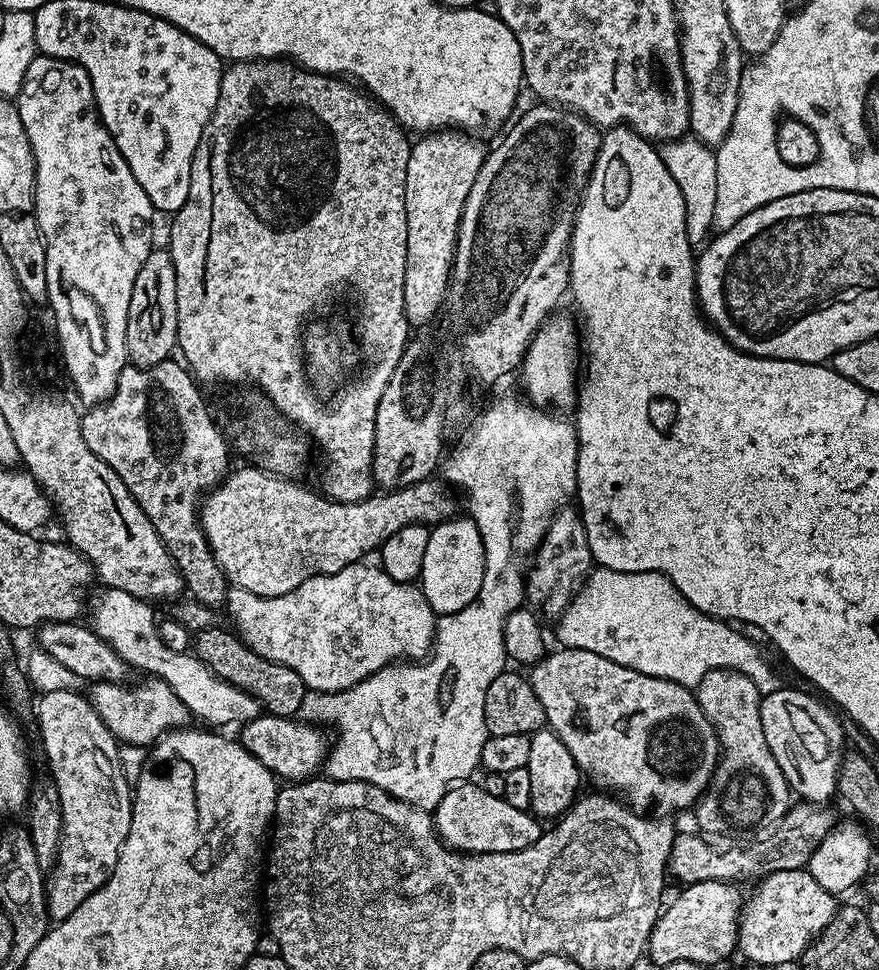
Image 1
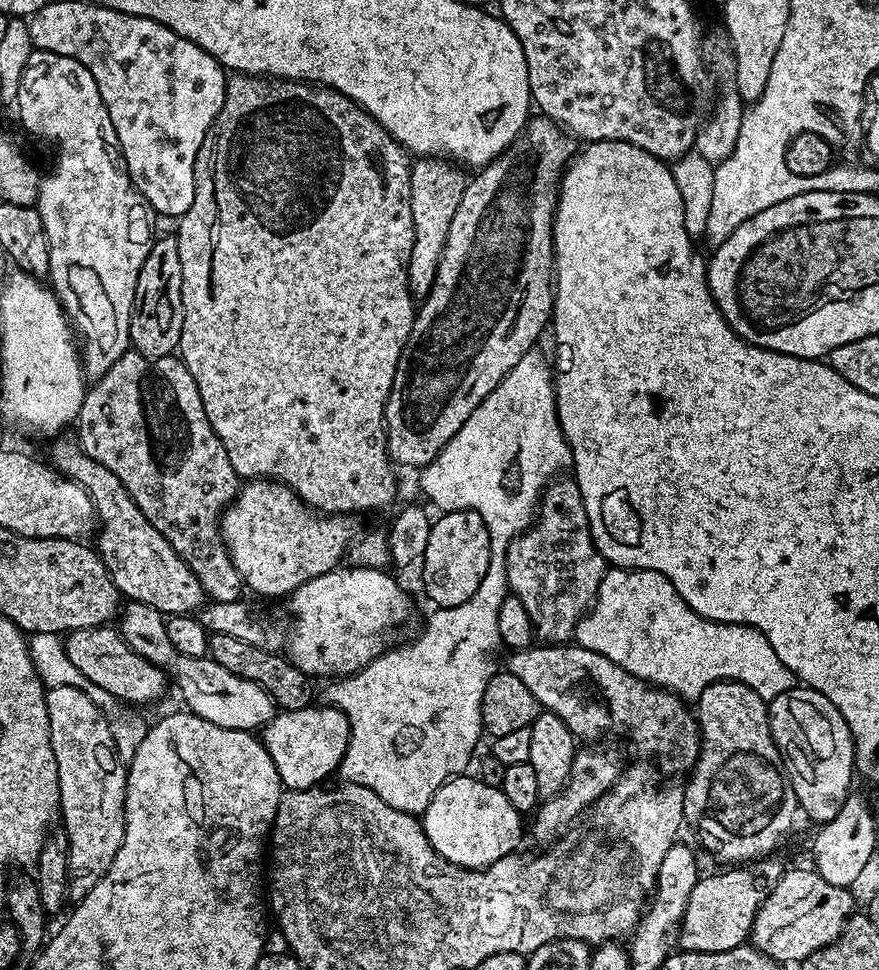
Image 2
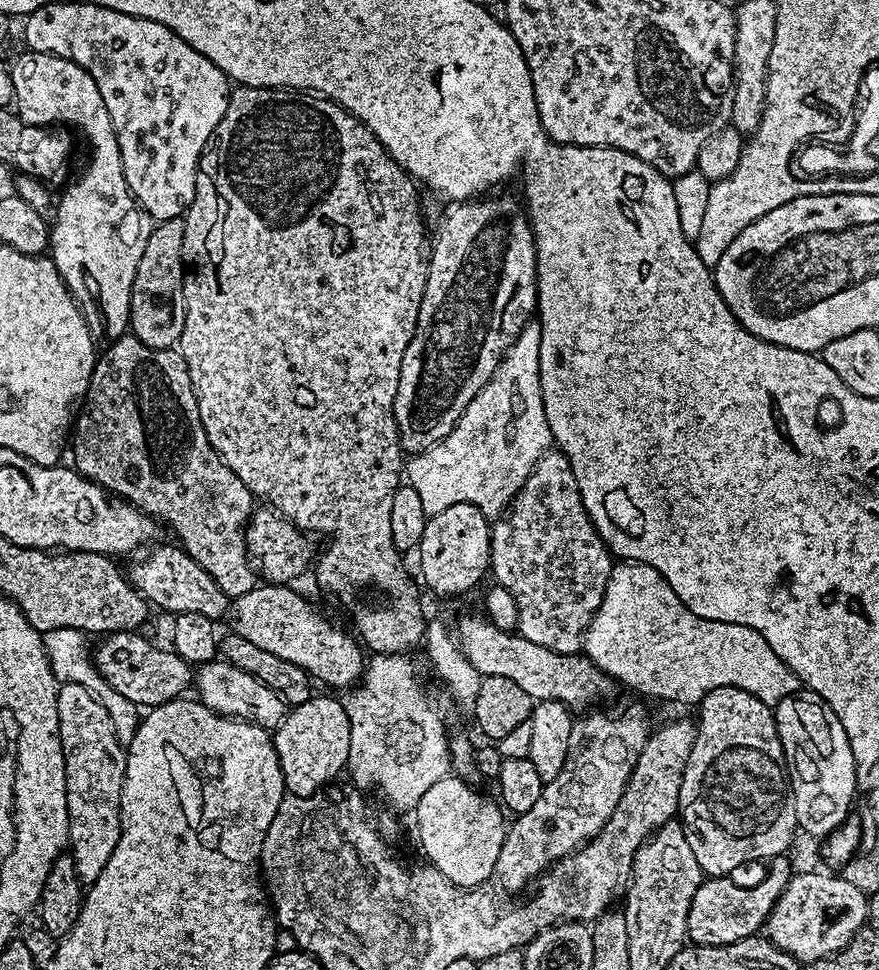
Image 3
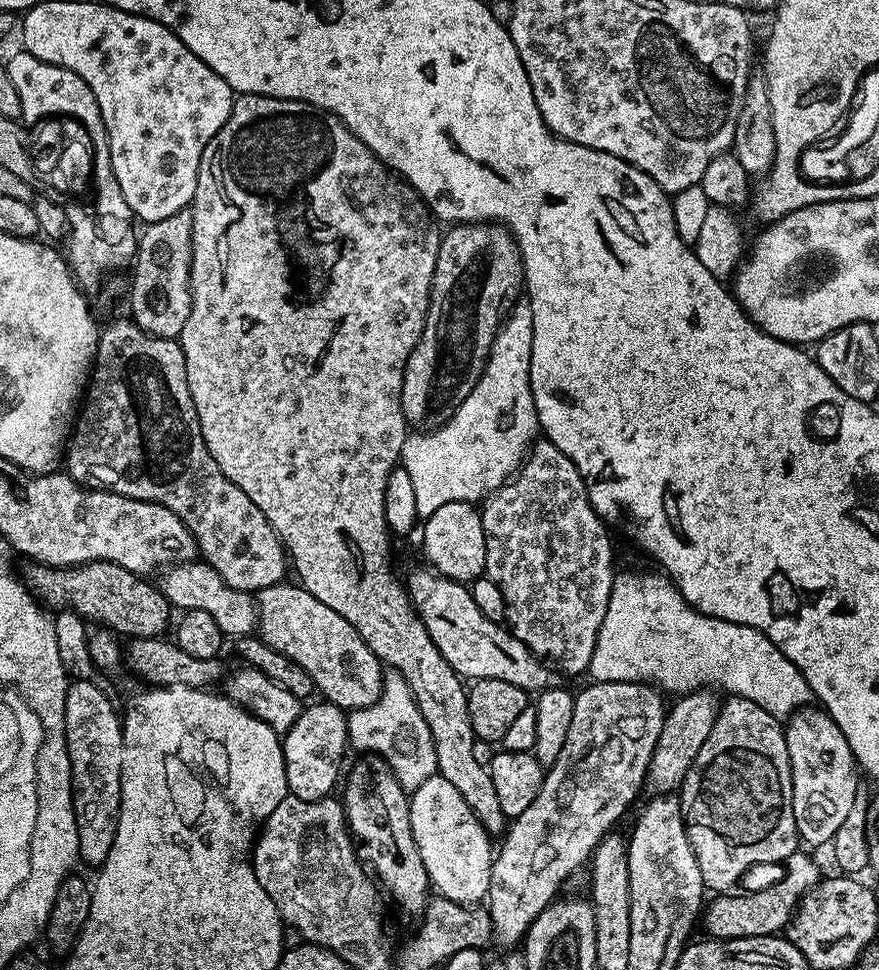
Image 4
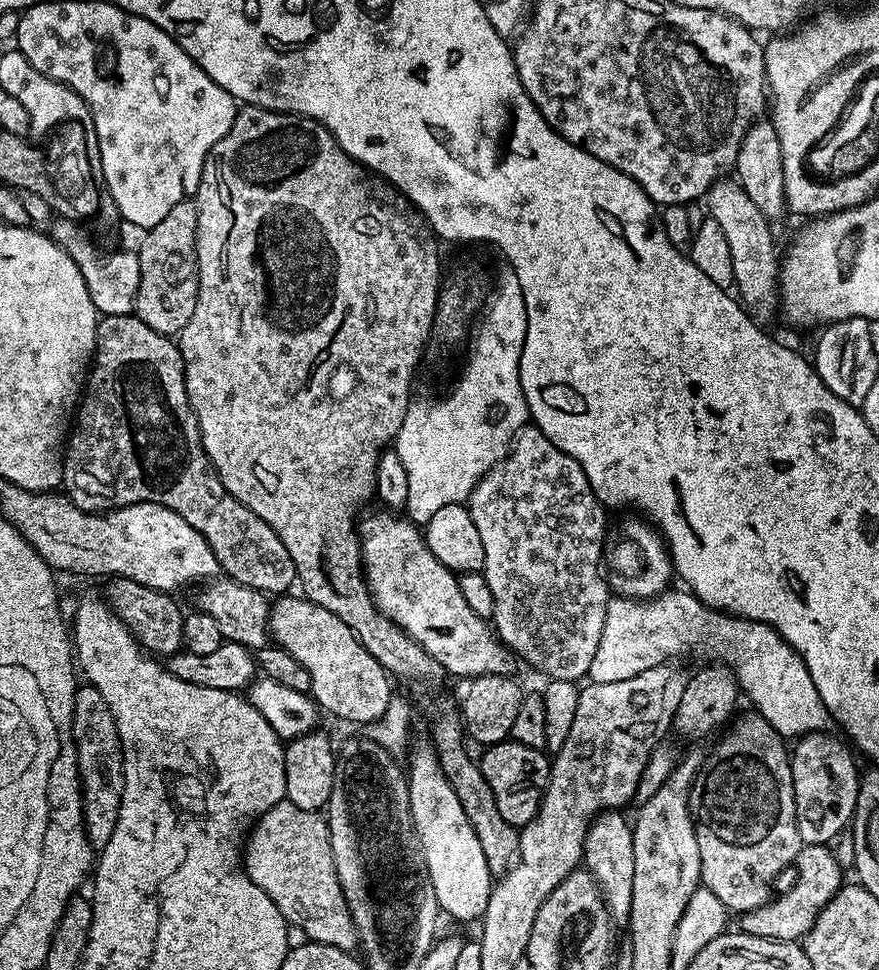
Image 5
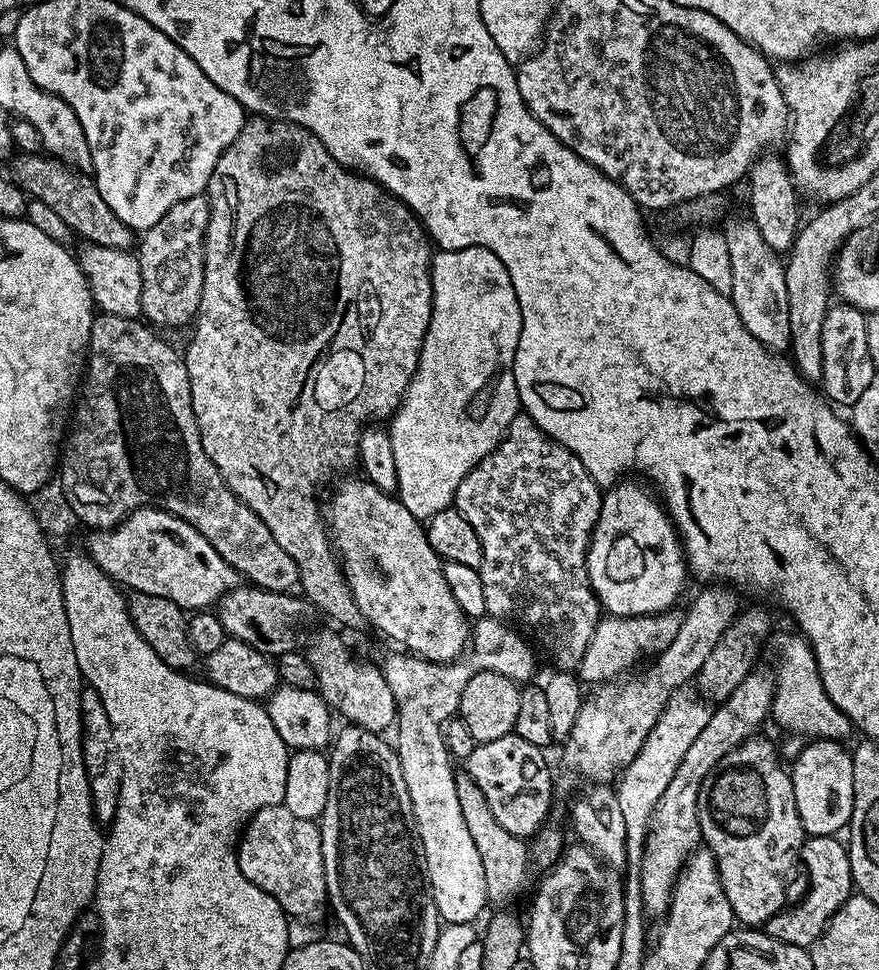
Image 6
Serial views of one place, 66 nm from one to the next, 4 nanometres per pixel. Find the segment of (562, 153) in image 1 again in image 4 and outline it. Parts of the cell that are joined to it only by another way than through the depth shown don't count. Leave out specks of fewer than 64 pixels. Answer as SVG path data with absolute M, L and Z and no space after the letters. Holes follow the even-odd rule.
M495 222L458 224L449 227L447 231L443 233L438 262L434 266L434 282L422 338L418 338L418 346L414 346L402 378L400 409L412 430L440 428L448 423L458 406L462 406L484 373L488 355L492 352L492 343L496 341L513 304L521 299L524 287L524 263L520 257L520 248L505 225Z

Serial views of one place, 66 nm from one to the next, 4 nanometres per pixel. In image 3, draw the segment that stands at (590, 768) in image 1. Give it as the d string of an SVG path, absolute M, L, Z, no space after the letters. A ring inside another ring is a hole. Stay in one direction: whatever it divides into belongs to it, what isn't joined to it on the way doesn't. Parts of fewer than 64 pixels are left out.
M483 615L462 617L460 625L454 628L454 636L460 651L470 666L480 672L481 677L510 678L510 682L522 686L522 690L526 690L533 701L553 700L573 710L588 710L599 705L596 703L603 696L610 695L614 687L612 677L606 675L587 656L571 656L546 650L546 646L538 646L518 634L498 630Z

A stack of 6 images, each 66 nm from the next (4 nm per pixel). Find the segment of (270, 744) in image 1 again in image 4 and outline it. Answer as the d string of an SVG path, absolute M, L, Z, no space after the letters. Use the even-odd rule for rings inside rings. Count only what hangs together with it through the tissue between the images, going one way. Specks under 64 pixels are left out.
M325 700L303 707L297 722L283 735L284 765L289 793L303 801L325 799L337 778L339 762L348 748L348 721L343 709Z

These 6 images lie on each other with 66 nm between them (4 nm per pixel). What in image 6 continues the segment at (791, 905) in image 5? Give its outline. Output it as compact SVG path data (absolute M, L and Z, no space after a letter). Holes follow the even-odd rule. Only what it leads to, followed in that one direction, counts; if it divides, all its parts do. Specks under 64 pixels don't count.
M808 836L800 847L800 860L802 868L804 864L808 871L808 893L801 898L800 904L792 909L781 910L774 918L770 918L766 931L778 942L811 949L813 942L823 934L824 927L832 920L832 915L853 895L854 885L848 849L843 839L836 836Z

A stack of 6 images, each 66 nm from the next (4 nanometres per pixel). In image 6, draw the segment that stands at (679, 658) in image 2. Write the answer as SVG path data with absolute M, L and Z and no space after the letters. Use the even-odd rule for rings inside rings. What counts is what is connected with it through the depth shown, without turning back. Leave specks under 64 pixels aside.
M669 610L658 616L605 615L594 630L594 638L590 638L590 646L586 646L586 654L582 654L582 662L578 669L581 681L585 685L608 682L611 676L626 671L643 652L648 652L651 648L667 648L676 636L676 631L680 629L681 617L675 616L676 614L675 611ZM793 634L781 638L780 665L774 668L774 675L776 693L772 703L771 719L777 720L785 728L785 733L837 742L847 741L847 736L853 735L854 729L850 718L846 718L846 714L842 714L842 710L838 710L838 706L830 702L830 694L826 694L826 686L822 686L812 645L803 636Z

